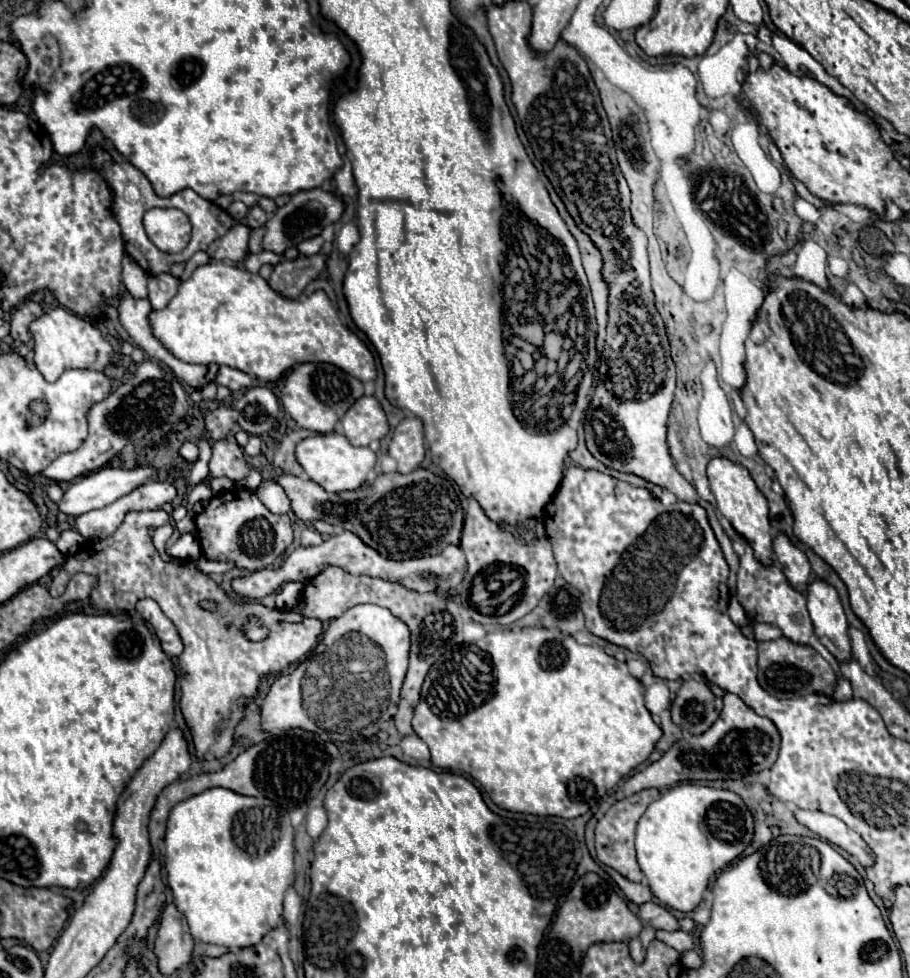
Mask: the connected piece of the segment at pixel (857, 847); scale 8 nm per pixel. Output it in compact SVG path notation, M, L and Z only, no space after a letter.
M797 810L797 820L807 826L813 834L819 838L847 850L851 856L855 856L865 868L871 868L875 864L875 852L865 844L865 840L849 830L839 818L823 814L823 812L809 812L809 810Z

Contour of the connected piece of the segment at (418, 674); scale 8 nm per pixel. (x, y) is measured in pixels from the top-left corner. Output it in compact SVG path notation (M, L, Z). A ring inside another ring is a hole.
M329 566L303 586L301 600L291 610L297 612L299 616L319 618L321 622L325 622L325 620L333 620L333 618L345 614L355 604L363 604L363 602L371 602L371 604L391 610L391 614L397 616L399 620L403 620L411 630L409 670L407 670L407 676L405 676L403 688L401 688L399 712L393 718L397 730L403 736L409 736L409 734L413 734L413 728L411 728L413 714L411 712L415 710L415 706L419 702L419 692L421 692L421 684L425 680L427 670L447 648L463 642L463 632L461 632L463 618L461 618L459 606L453 602L453 598L449 598L441 592L415 592L401 584L393 584L387 580L373 580L369 576L351 576L349 572L345 572L339 566Z

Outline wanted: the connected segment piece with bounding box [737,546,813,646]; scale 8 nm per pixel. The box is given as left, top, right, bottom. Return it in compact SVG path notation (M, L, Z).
M747 546L745 554L741 556L741 568L737 574L737 598L739 598L739 604L745 608L747 616L749 616L749 610L755 610L755 616L753 616L755 622L769 622L773 626L779 626L787 640L803 644L803 646L809 644L809 638L813 636L813 624L807 612L807 598L789 586L779 566L767 568L759 564L753 558L751 546Z

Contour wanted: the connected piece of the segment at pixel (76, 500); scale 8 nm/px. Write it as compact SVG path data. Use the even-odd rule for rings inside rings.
M145 466L145 468L133 468L133 470L101 468L101 470L97 470L97 472L91 472L91 474L87 474L87 476L83 476L81 480L73 482L73 484L65 490L65 494L63 494L61 502L59 502L59 510L61 510L65 516L69 516L69 518L77 518L77 516L81 516L81 514L85 514L85 512L91 512L91 510L103 508L103 506L107 506L107 504L113 504L117 498L121 498L121 496L133 492L133 488L137 488L139 484L145 484L145 482L149 480L151 472L153 472L153 470L147 468L147 466Z

